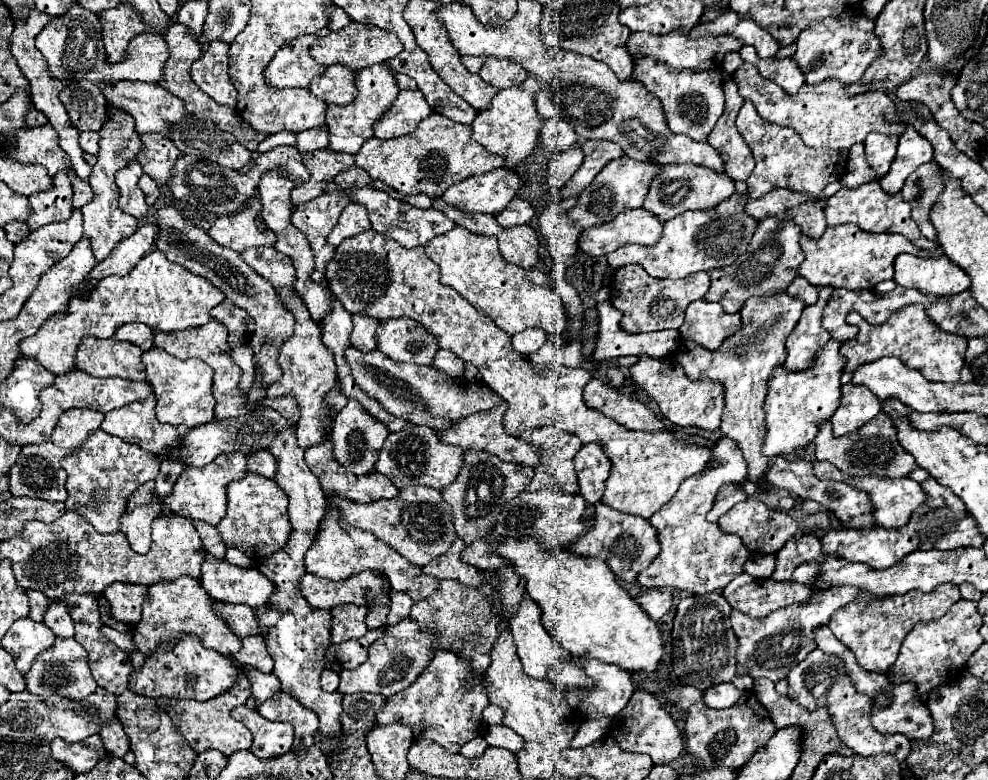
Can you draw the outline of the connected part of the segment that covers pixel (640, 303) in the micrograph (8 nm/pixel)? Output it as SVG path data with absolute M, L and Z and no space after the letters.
M628 264L616 268L614 278L610 282L610 302L614 308L622 312L620 326L624 332L640 334L640 332L654 332L666 328L680 328L684 320L684 310L690 302L704 298L706 288L710 286L710 278L706 272L694 272L682 280L660 280L646 274L636 264Z

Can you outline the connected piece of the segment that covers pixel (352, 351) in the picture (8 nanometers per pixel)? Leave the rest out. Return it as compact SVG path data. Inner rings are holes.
M350 346L346 348L346 360L350 364L356 384L370 398L378 400L382 408L392 416L398 416L412 424L430 426L434 430L446 430L470 414L488 412L498 404L504 404L504 398L482 382L468 382L468 380L458 382L448 378L444 372L436 370L434 366L394 362L388 356L384 356L380 350L362 352Z

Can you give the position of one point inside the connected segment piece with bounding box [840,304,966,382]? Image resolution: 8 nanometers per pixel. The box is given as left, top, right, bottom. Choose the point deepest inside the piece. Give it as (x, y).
(908, 334)

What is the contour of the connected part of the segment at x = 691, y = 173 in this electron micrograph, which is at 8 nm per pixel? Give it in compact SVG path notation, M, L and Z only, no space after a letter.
M666 164L666 166L658 166L662 168L648 190L648 196L644 200L644 208L648 212L654 212L656 216L660 216L662 222L686 212L686 210L706 210L706 208L714 208L716 204L720 204L722 200L726 200L728 196L734 194L734 180L730 180L728 176L718 176L716 172L710 172L710 168L698 168L692 164Z

